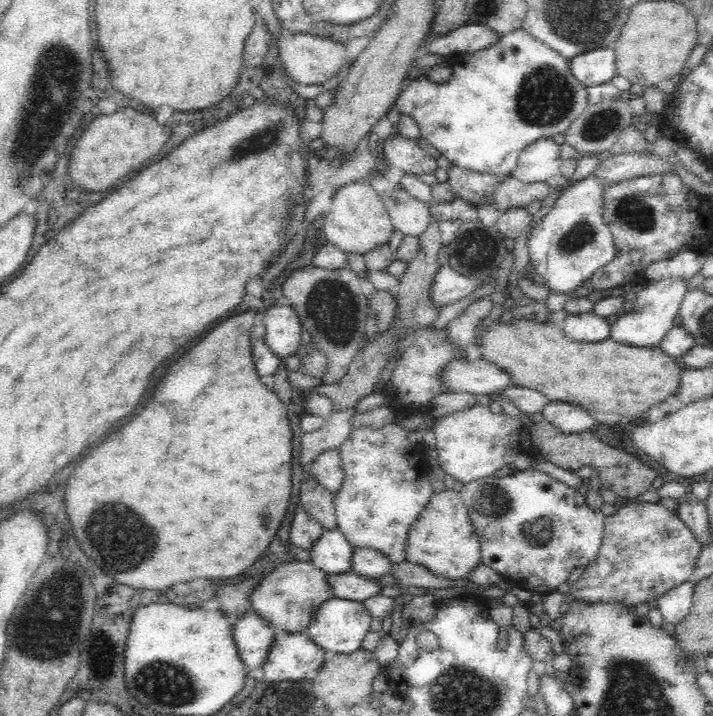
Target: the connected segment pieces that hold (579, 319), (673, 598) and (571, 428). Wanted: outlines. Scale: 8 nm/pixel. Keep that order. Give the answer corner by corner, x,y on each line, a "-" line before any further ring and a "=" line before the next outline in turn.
594,312
569,314
564,320
563,333
572,340
597,343
610,337
610,328
604,317
=
692,580
683,582
680,586
668,590
656,599
656,607
662,615
664,623
676,625
686,618
692,604
693,586
=
550,401
541,411
545,421
565,433
594,429
596,422
582,406
569,402

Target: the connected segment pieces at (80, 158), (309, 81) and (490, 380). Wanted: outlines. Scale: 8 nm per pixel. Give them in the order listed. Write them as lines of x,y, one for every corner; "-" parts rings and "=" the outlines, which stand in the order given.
120,108
112,116
98,116
90,122
90,126
84,130
82,138
78,140
78,146
71,152
68,164
70,176
74,182
78,182
84,190
106,190
118,180
127,180
132,170
136,172
138,166
142,166
144,160
150,160
156,156
162,146
170,140
172,128
160,126
156,118
136,112
134,108
=
286,33
282,48
280,48
280,59
294,82
301,85
322,85
336,74
344,76
354,65
355,61
348,56
346,47
347,45
340,42
315,35
=
468,356
464,360
452,360
444,372
442,381
450,385
452,392
474,394
497,394
514,385
512,373
496,362

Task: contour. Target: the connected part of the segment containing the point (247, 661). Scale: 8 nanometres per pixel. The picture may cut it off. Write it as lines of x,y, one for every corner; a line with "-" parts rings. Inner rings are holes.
254,608
247,610
234,626
234,639
242,661
250,669
262,667
276,641
277,628

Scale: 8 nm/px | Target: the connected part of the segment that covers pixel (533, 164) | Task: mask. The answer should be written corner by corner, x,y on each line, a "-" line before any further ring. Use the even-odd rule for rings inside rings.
540,139
528,144
518,157
512,176
526,184
544,182
560,173
560,146
552,139

